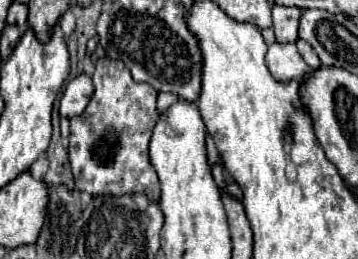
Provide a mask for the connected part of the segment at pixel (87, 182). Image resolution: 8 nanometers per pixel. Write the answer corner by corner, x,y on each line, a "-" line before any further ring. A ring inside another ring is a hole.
110,57
98,59
92,81
94,95
88,107
104,107
104,117
90,119
80,115
70,119
68,155
76,187
94,197
144,193
150,201
158,201
160,183
148,159
152,129
160,119
160,113
156,113
158,91
148,83
136,83
126,65

